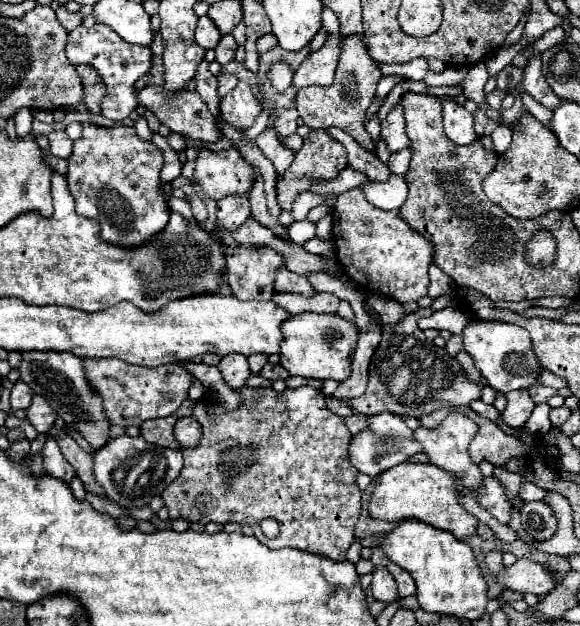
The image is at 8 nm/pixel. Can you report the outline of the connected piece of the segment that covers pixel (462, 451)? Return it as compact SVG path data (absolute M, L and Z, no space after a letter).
M450 412L450 414L444 418L444 422L438 424L436 428L416 428L416 430L414 430L414 438L416 438L416 442L422 446L422 452L430 458L432 464L436 464L438 468L448 470L448 472L452 472L456 478L460 478L460 484L462 484L462 488L466 490L466 494L464 494L464 498L462 498L464 508L466 508L470 514L474 514L482 524L490 526L490 528L494 530L494 534L496 534L498 540L510 544L510 542L514 542L514 540L520 540L520 536L518 536L508 524L496 522L496 518L492 518L492 514L488 514L488 512L480 506L480 502L478 502L478 494L480 494L480 490L482 490L482 480L484 480L484 476L480 474L478 466L472 462L472 458L470 458L470 454L468 454L468 446L470 446L472 438L474 438L476 430L478 430L478 426L476 426L468 416L458 414L458 412Z

